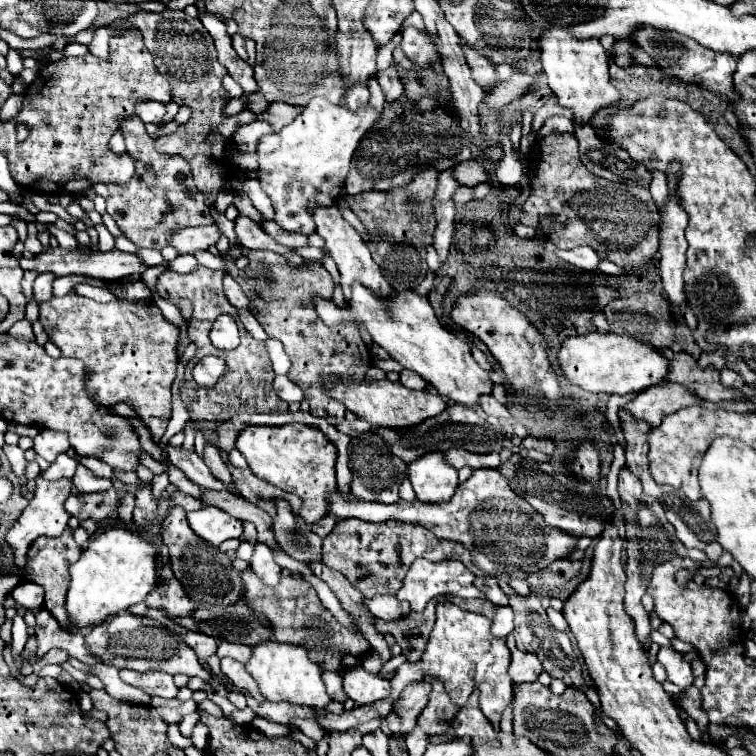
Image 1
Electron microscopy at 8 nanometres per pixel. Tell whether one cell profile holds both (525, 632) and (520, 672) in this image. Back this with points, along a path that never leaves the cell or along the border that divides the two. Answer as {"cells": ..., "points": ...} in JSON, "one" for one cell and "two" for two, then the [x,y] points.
{"cells":"two","points":[[513,633],[516,639],[516,647],[520,649],[520,651],[525,651],[526,653],[537,655],[537,658],[542,662],[543,670]]}

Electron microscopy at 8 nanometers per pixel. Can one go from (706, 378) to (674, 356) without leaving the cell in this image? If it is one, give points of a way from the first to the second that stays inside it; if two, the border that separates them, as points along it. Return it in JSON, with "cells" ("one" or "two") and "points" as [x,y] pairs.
{"cells":"one","points":[[686,373]]}

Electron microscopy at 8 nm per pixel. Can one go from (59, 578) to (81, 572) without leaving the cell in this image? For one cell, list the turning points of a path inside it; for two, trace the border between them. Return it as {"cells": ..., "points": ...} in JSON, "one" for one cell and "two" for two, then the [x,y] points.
{"cells":"two","points":[[72,629],[72,620],[69,614],[67,614],[66,609],[67,592],[71,581],[69,568],[72,563],[79,559],[82,549]]}

